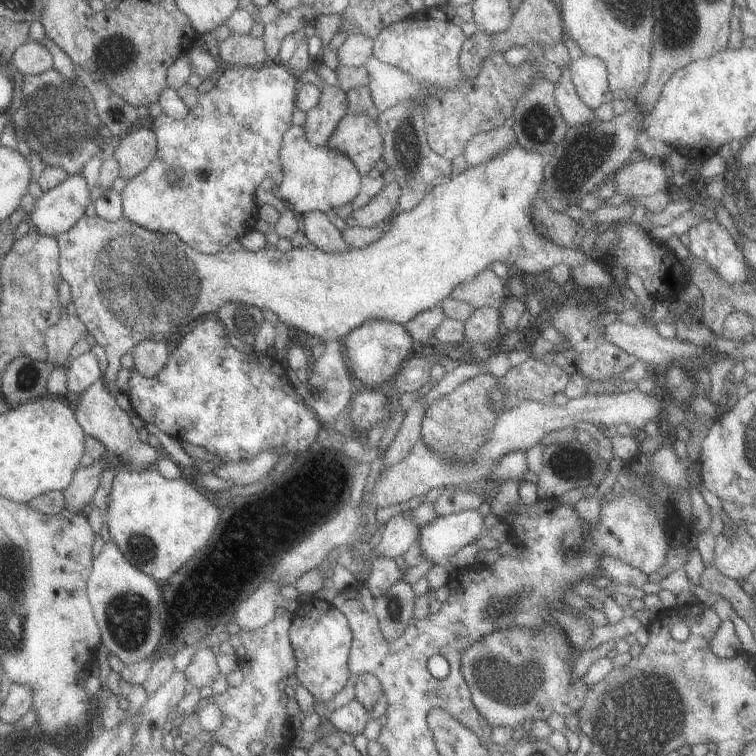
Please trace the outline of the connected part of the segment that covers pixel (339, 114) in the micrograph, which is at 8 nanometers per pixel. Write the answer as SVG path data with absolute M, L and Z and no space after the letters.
M326 85L321 89L319 101L307 112L303 124L308 144L326 144L338 122L347 113L347 108L348 97L339 86Z

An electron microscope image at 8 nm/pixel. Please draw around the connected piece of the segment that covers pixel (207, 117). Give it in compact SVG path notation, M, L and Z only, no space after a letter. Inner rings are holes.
M274 62L269 64L264 64L261 66L250 67L229 67L225 72L218 78L218 82L214 85L211 90L206 91L204 94L198 94L198 100L196 106L189 109L188 114L180 120L170 118L168 115L161 113L160 115L154 117L152 122L152 132L156 135L156 142L158 145L158 150L156 150L156 156L152 159L152 162L137 174L134 178L127 180L126 186L121 193L122 200L122 214L126 220L137 224L138 226L147 228L152 232L159 233L172 233L176 234L178 238L184 244L190 246L199 253L213 255L217 252L224 251L226 246L236 240L236 238L242 238L248 230L255 228L256 222L265 212L256 205L254 201L256 196L256 188L266 180L266 177L272 178L275 184L280 184L282 180L282 165L280 164L280 146L284 133L290 125L292 125L292 114L295 111L296 104L296 90L299 85L297 74L292 72L288 65L283 65L280 62ZM174 168L180 172L180 180L178 182L170 182L166 172Z

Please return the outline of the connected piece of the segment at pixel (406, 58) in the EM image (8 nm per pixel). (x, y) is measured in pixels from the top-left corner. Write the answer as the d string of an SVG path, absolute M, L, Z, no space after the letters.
M431 7L418 11L400 22L390 24L374 38L372 55L380 62L406 71L424 88L454 88L465 76L460 68L459 54L466 36L454 22Z

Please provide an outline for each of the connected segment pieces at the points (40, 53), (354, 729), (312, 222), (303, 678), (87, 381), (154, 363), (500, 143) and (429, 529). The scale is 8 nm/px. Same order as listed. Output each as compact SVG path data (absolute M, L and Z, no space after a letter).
M28 40L14 52L11 63L17 68L17 75L36 75L52 69L52 54L42 43Z
M356 699L332 712L329 722L338 732L345 732L354 737L362 734L364 727L372 718L370 713Z
M312 211L304 214L304 234L316 248L334 253L348 250L342 231L328 220L327 213Z
M318 596L304 597L299 607L293 612L289 628L289 639L296 657L294 674L298 681L312 696L314 702L328 702L353 677L349 669L349 652L352 633L349 622L330 602Z
M91 350L69 360L65 372L68 391L77 395L103 377L98 358Z
M143 340L132 350L133 370L143 377L152 378L163 368L170 356L166 341Z
M504 124L496 127L494 130L472 137L466 143L462 155L471 167L498 156L500 152L508 150L509 146L516 143L517 139L513 128Z
M478 510L437 517L421 528L421 553L428 562L443 564L458 550L480 539L484 522L485 518Z

